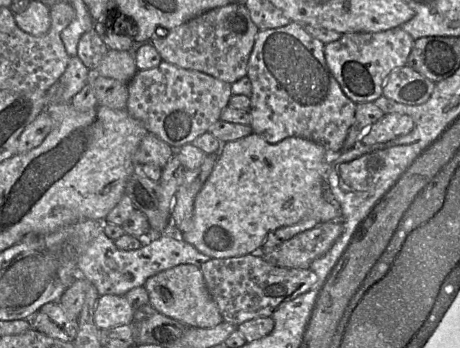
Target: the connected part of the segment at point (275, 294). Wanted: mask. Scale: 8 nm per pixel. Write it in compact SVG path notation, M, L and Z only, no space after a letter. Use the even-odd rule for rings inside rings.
M261 253L231 258L211 258L200 266L207 291L223 321L239 326L263 317L272 317L276 308L309 291L317 281L310 269L283 268L268 263Z

